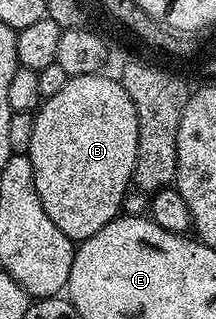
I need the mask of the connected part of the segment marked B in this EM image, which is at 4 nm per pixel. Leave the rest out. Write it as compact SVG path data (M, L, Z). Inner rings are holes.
M105 73L95 75L74 75L68 78L66 85L62 85L59 93L54 93L54 97L43 100L34 115L34 133L30 137L30 145L26 152L32 168L34 169L34 185L38 189L38 197L42 201L42 209L46 209L46 217L66 233L73 241L83 241L89 239L102 225L106 225L111 219L121 214L124 203L124 194L128 191L128 183L133 182L136 173L136 154L138 153L138 113L134 109L134 101L130 101L130 93L122 86L119 78L112 79Z

